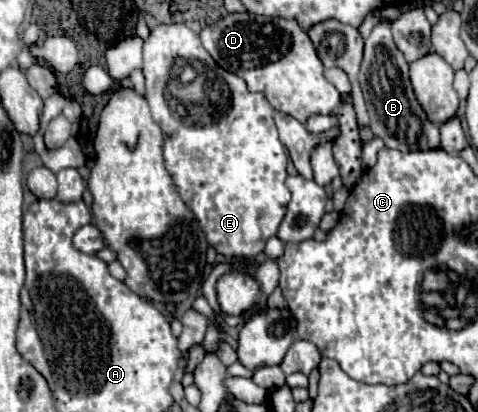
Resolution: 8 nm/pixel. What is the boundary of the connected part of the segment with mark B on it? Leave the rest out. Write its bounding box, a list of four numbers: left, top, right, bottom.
[360,22,440,152]

